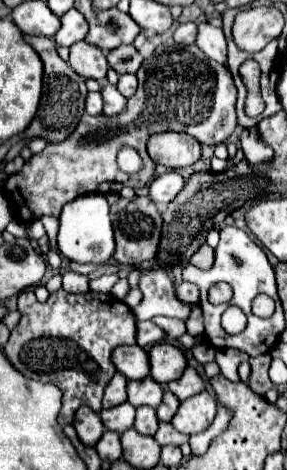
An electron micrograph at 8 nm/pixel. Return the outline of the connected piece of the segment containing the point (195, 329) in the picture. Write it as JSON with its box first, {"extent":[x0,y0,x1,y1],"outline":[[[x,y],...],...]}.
{"extent":[185,305,203,335],"outline":[[[198,305],[191,308],[191,314],[185,323],[187,333],[191,333],[191,335],[203,335],[203,315]]]}

